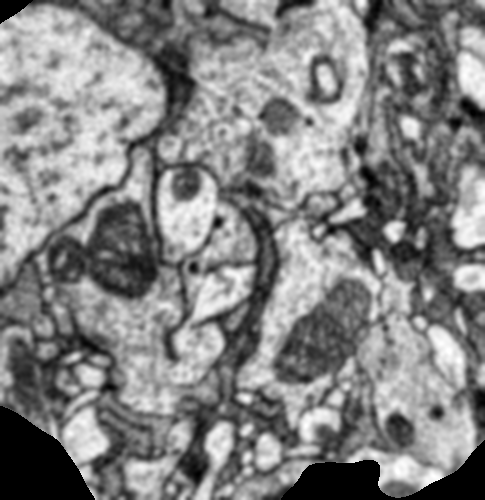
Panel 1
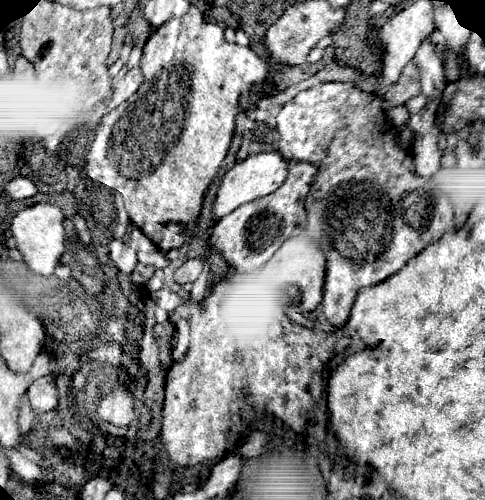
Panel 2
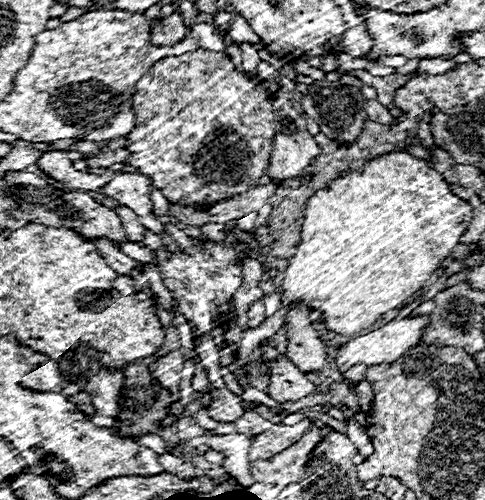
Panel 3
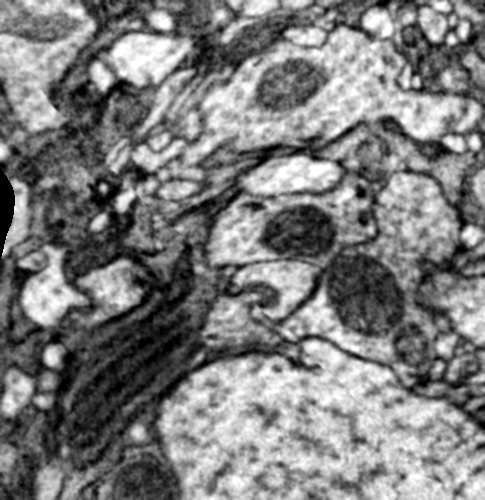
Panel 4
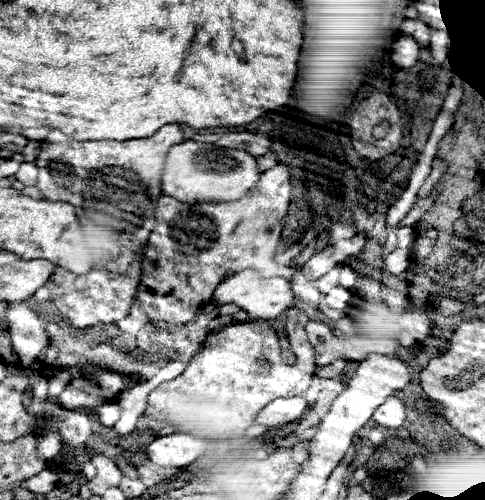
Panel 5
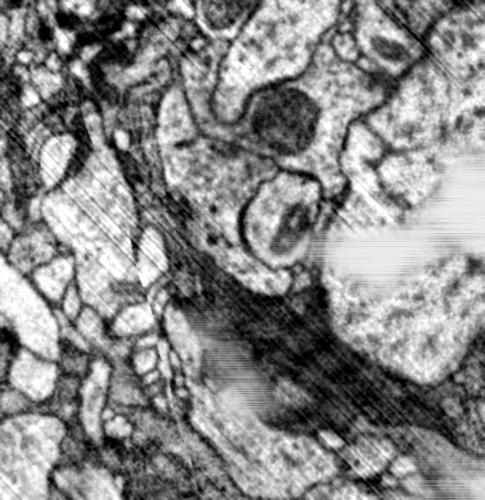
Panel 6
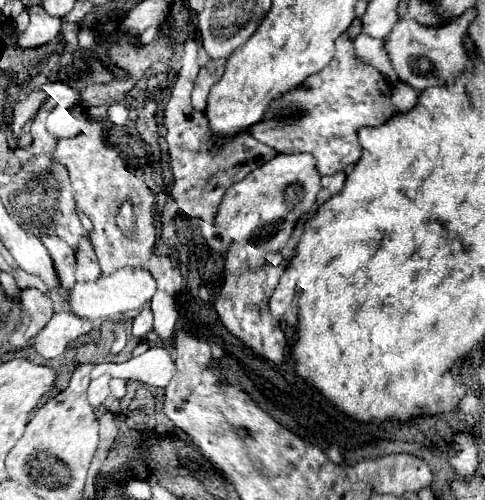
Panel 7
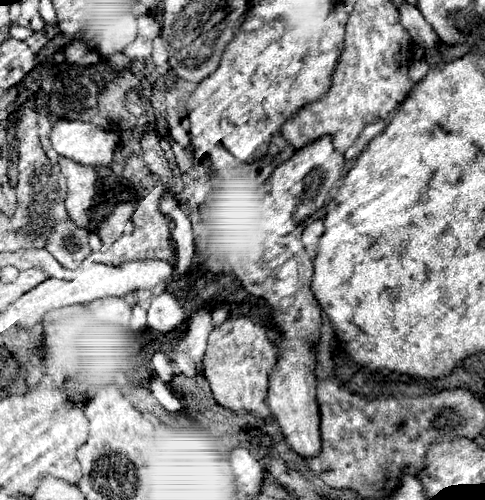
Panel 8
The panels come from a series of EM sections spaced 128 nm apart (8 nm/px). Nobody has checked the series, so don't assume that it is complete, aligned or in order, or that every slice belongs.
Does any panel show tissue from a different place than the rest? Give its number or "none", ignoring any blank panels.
3

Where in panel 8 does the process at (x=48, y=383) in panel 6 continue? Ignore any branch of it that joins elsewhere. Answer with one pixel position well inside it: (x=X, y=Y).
(x=116, y=311)

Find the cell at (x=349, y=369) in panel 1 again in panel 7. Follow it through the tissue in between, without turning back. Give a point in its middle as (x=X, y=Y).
(x=63, y=254)

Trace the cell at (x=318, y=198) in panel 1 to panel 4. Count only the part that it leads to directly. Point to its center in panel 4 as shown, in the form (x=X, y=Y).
(x=172, y=190)

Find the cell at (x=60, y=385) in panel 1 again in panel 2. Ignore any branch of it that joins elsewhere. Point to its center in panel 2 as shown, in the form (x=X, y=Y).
(x=406, y=88)

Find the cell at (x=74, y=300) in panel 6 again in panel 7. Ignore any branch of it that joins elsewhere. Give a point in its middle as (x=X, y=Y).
(x=41, y=201)

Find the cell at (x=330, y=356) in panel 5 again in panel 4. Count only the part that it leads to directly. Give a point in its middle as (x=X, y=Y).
(x=191, y=127)

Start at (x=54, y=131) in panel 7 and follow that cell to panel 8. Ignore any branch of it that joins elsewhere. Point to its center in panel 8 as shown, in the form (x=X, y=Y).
(x=85, y=143)

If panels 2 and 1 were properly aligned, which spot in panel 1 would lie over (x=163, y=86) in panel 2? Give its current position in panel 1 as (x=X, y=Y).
(x=323, y=350)

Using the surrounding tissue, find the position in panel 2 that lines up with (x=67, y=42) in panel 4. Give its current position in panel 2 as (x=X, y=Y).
(x=0, y=263)

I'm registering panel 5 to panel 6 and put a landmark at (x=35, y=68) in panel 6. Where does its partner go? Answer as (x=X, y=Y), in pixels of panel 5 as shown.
(x=92, y=485)

